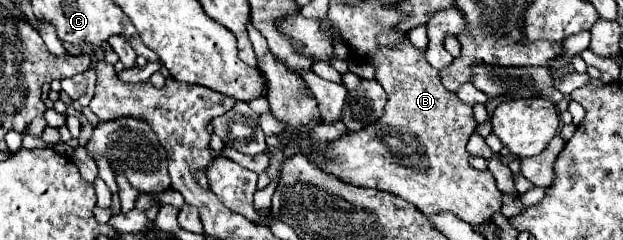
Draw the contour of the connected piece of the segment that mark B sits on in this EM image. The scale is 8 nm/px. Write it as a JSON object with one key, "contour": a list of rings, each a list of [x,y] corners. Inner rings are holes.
{"contour":[[[407,38],[398,43],[396,50],[392,50],[380,66],[376,66],[376,80],[388,94],[384,118],[380,118],[374,126],[358,132],[346,132],[342,140],[336,140],[328,152],[330,162],[324,164],[322,170],[328,174],[332,172],[340,180],[356,186],[392,192],[394,196],[414,204],[420,212],[436,214],[436,210],[452,210],[468,224],[482,224],[484,220],[490,220],[492,214],[500,210],[502,192],[496,188],[496,182],[488,170],[480,172],[468,164],[470,154],[466,150],[466,142],[476,128],[472,108],[442,86],[440,72],[428,64],[426,52],[412,46]]]}

